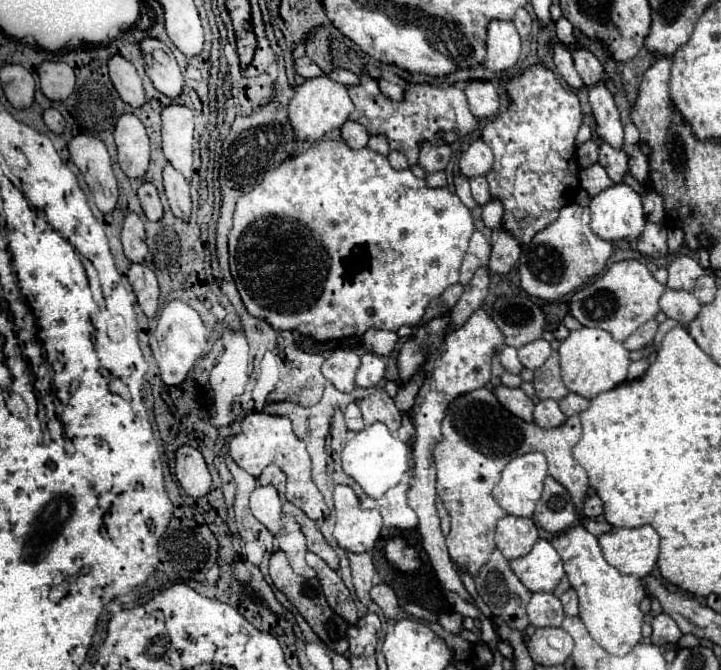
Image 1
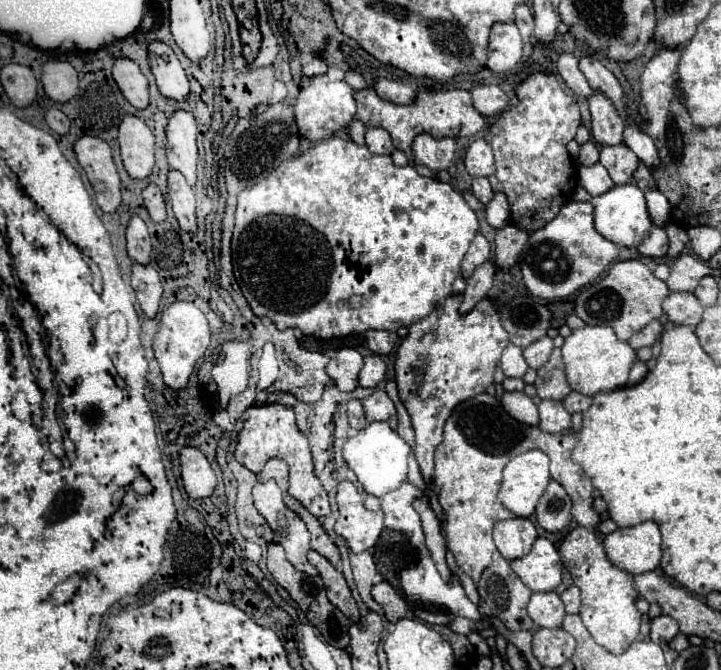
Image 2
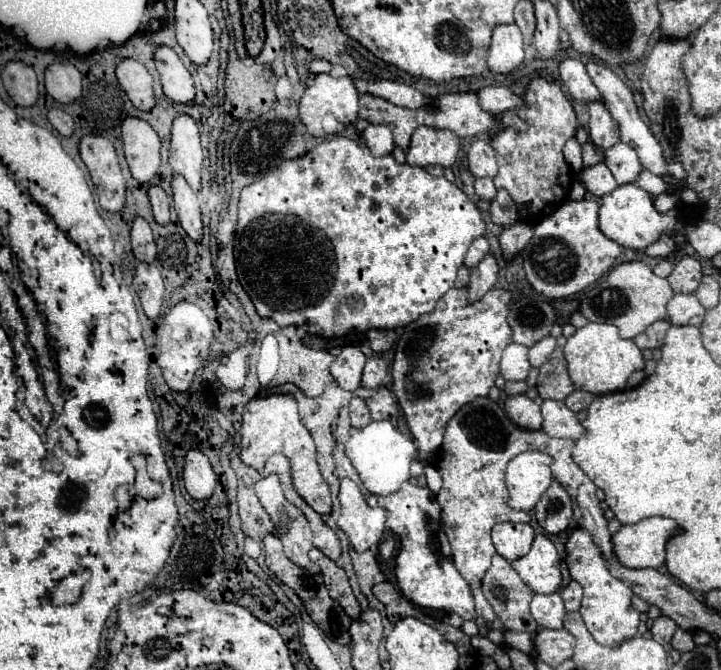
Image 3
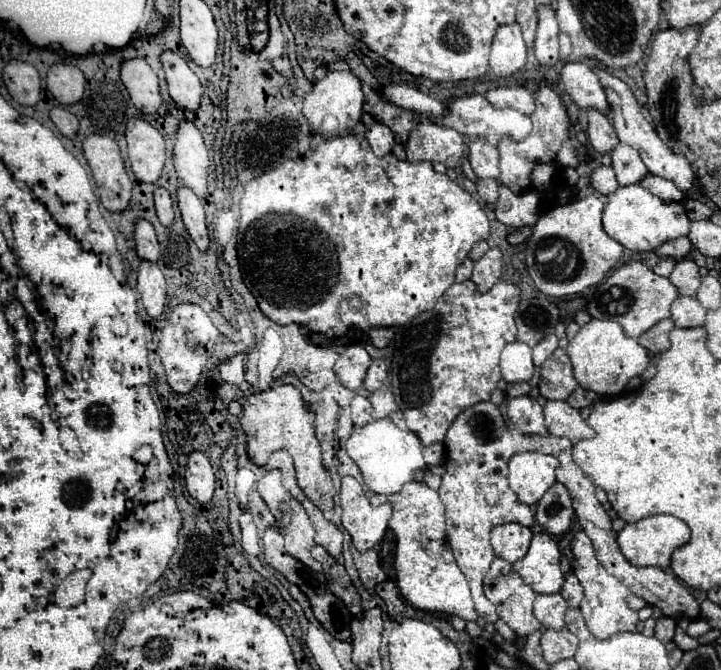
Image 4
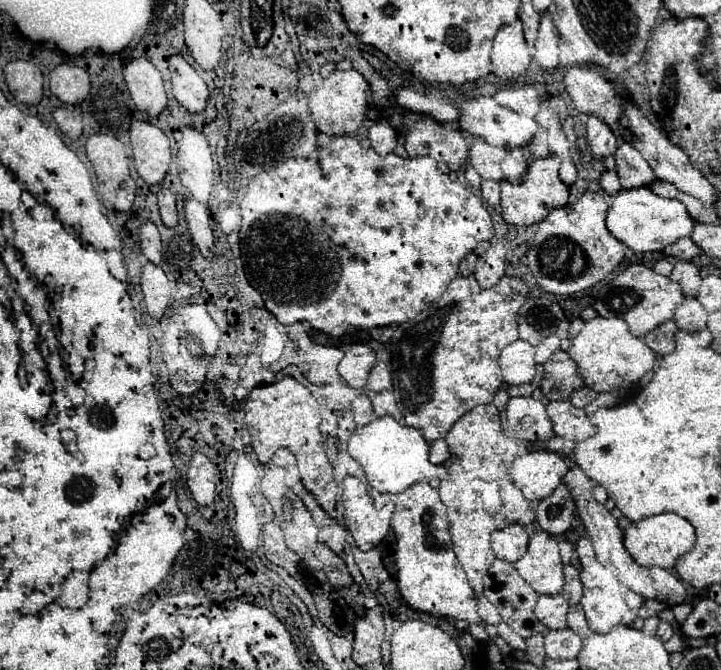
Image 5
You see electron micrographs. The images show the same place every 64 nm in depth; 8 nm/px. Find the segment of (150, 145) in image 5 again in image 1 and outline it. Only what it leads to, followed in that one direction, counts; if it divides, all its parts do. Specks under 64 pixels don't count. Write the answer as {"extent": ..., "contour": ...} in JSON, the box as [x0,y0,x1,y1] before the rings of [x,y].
{"extent":[114,114,150,178],"contour":[[[122,114],[116,122],[114,140],[122,172],[130,178],[144,176],[150,162],[150,140],[144,124],[134,114]]]}

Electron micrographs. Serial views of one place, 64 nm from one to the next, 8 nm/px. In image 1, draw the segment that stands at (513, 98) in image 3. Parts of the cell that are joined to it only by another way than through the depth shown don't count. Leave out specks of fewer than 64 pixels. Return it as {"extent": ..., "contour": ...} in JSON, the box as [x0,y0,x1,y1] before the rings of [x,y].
{"extent":[464,80,500,120],"contour":[[[472,80],[472,82],[468,82],[464,86],[464,94],[468,98],[470,112],[478,120],[492,118],[498,112],[500,96],[498,96],[498,90],[496,90],[496,86],[492,82],[488,82],[488,80]]]}

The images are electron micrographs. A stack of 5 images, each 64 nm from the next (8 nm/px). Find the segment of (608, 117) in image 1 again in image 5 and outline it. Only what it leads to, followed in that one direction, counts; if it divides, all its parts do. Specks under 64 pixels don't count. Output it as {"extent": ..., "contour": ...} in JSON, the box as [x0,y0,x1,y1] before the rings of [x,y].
{"extent":[586,114,618,156],"contour":[[[588,114],[588,130],[586,130],[590,148],[598,156],[610,156],[618,148],[618,134],[612,130],[610,124],[600,120],[596,114]]]}

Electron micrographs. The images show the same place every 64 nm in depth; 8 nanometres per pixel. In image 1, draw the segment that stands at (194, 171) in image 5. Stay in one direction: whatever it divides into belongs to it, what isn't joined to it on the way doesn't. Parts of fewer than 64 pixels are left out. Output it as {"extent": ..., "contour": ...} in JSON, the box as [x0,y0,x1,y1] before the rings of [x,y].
{"extent":[162,104,194,180],"contour":[[[168,104],[162,108],[162,152],[166,160],[180,170],[188,180],[192,178],[192,140],[194,114],[184,104]]]}

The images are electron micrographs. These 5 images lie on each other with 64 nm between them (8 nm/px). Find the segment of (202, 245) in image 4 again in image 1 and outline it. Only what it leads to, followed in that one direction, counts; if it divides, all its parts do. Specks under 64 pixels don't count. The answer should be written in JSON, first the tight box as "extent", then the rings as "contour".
{"extent":[162,164,192,220],"contour":[[[166,164],[164,166],[162,178],[164,178],[164,194],[168,198],[168,204],[170,204],[172,214],[176,218],[188,220],[192,202],[190,202],[190,188],[188,188],[186,178],[172,164]]]}

